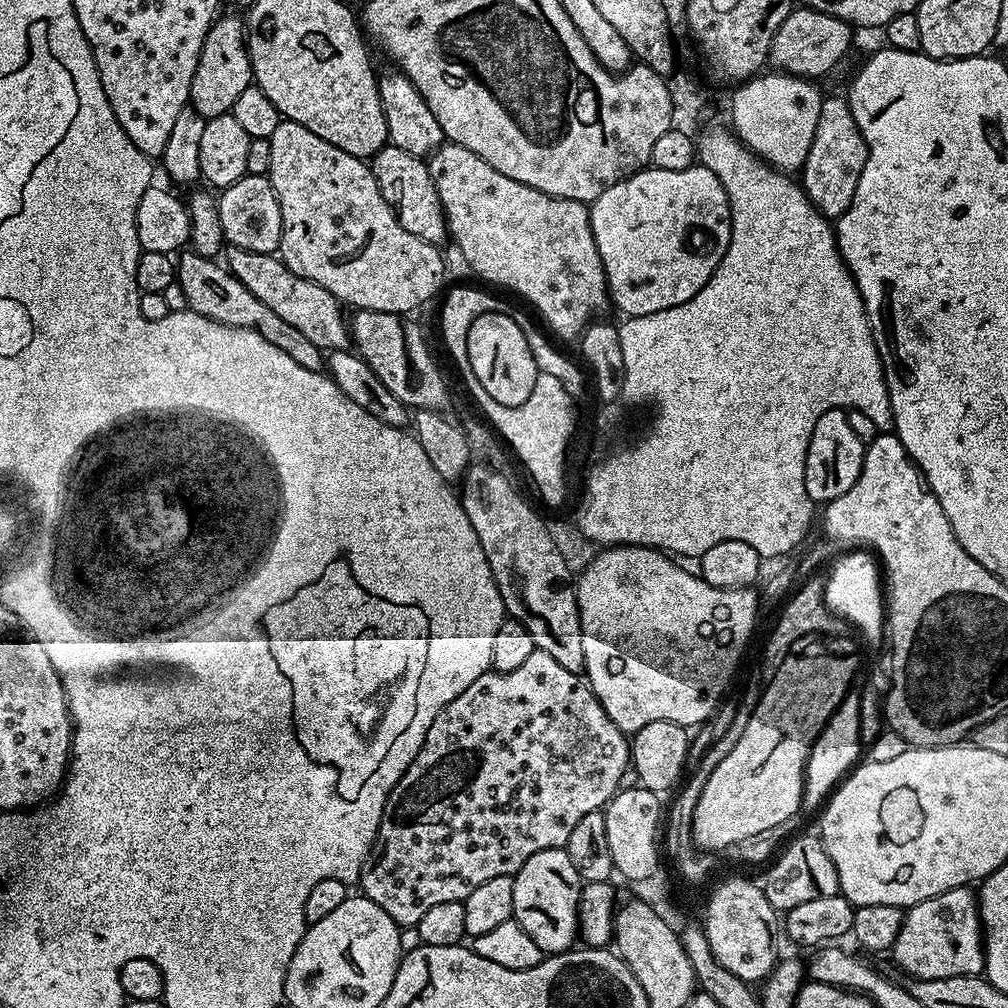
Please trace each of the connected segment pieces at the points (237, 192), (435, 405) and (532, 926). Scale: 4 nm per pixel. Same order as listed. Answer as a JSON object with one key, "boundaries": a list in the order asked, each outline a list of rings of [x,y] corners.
{"boundaries":[[[[244,176],[219,193],[220,221],[225,241],[233,248],[272,254],[279,249],[282,214],[268,176]]],[[[356,310],[350,316],[350,340],[355,351],[368,363],[370,370],[409,409],[447,409],[448,384],[424,341],[424,332],[399,312],[379,312],[378,310]]],[[[564,848],[542,850],[534,858],[526,858],[522,870],[512,877],[514,882],[514,910],[512,919],[517,920],[538,942],[541,953],[555,954],[567,952],[577,943],[580,930],[578,906],[582,881],[570,854]]]]}

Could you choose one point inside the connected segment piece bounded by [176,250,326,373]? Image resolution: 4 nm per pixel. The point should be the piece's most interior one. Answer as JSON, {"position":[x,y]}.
{"position":[211,290]}

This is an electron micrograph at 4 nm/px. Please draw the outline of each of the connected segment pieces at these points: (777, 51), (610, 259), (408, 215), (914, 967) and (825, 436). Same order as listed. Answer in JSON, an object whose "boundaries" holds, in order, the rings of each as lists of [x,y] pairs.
{"boundaries":[[[[803,6],[793,7],[792,13],[778,28],[774,42],[768,51],[768,60],[773,69],[786,72],[789,76],[817,78],[824,76],[852,48],[853,25],[834,18],[825,12]]],[[[699,162],[686,170],[662,170],[649,166],[635,172],[633,176],[627,176],[622,182],[610,186],[610,190],[603,192],[597,200],[591,201],[590,215],[594,242],[598,246],[598,254],[604,267],[604,277],[608,279],[608,294],[611,303],[614,308],[616,304],[617,310],[624,312],[625,317],[654,314],[658,310],[670,310],[674,306],[682,306],[682,302],[694,298],[694,294],[698,294],[702,290],[702,286],[706,286],[706,282],[714,274],[718,262],[722,262],[722,258],[726,254],[726,246],[730,246],[732,215],[726,198],[726,190],[722,190],[722,182],[718,182],[718,174],[714,174],[714,170],[704,167]]],[[[386,146],[377,156],[371,157],[370,167],[386,202],[395,208],[402,230],[410,230],[414,238],[422,238],[422,242],[437,246],[443,245],[443,240],[449,239],[446,214],[442,210],[434,178],[430,178],[430,170],[421,157],[406,154],[406,150]]],[[[965,886],[946,890],[907,909],[904,912],[902,930],[898,930],[898,938],[891,946],[890,957],[892,956],[893,962],[905,972],[905,977],[913,980],[978,976],[984,970],[984,942],[977,893],[971,887]]],[[[845,409],[826,410],[826,414],[818,418],[818,426],[814,426],[814,434],[808,443],[804,463],[806,494],[810,494],[812,501],[827,502],[834,498],[842,498],[842,494],[846,494],[846,490],[850,490],[850,486],[858,482],[865,447],[858,434],[850,430],[848,412]]]]}

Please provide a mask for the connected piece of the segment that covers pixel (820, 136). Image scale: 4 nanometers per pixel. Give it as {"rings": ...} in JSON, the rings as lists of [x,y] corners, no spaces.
{"rings":[[[841,95],[825,97],[820,104],[818,124],[806,162],[800,171],[800,184],[812,204],[829,220],[839,219],[849,209],[868,158],[866,140],[854,121],[847,99]]]}

